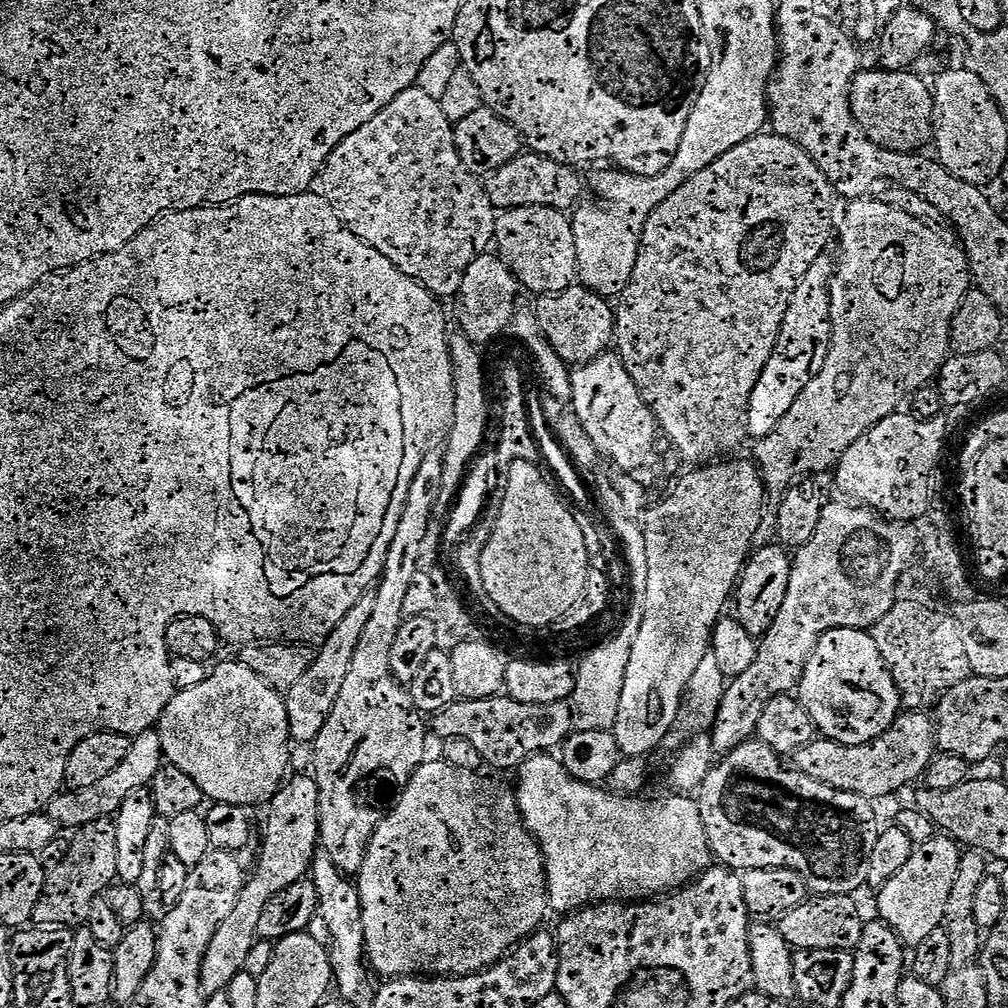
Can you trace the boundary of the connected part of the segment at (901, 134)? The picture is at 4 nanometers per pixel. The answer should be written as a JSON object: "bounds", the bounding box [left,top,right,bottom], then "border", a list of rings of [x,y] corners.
{"bounds":[850,70,934,153],"border":[[[860,70],[850,83],[852,118],[870,142],[887,151],[915,153],[912,144],[927,149],[934,136],[933,89],[923,84],[912,70],[865,72]]]}

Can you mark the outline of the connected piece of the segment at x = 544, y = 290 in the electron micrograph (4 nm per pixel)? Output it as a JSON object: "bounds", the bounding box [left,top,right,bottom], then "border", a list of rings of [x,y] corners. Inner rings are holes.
{"bounds":[495,202,577,294],"border":[[[527,202],[521,208],[506,208],[497,215],[495,251],[517,277],[525,293],[551,294],[577,283],[577,274],[572,271],[572,245],[572,221],[556,208]]]}

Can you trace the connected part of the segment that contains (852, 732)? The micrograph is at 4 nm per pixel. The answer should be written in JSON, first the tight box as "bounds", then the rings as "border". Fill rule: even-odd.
{"bounds":[798,628,900,746],"border":[[[828,628],[820,640],[818,636],[807,660],[798,685],[798,699],[823,739],[846,746],[862,746],[877,740],[900,715],[899,692],[871,631]]]}

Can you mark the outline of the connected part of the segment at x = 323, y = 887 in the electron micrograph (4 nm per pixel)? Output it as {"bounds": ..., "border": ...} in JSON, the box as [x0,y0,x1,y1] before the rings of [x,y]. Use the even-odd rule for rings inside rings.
{"bounds":[310,854,370,1004],"border":[[[323,854],[317,855],[312,861],[310,879],[318,890],[319,919],[324,919],[328,932],[332,935],[330,943],[330,955],[332,958],[332,978],[335,991],[340,991],[344,1000],[352,1004],[360,1004],[368,996],[368,976],[370,968],[366,963],[364,951],[364,927],[362,926],[362,906],[360,905],[360,889],[352,884],[345,873],[340,872],[334,866],[334,862]]]}

